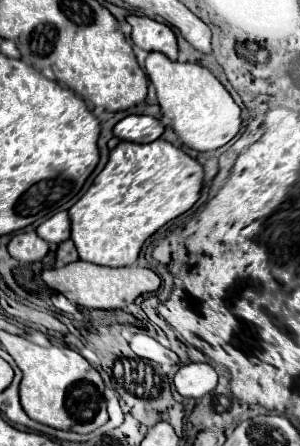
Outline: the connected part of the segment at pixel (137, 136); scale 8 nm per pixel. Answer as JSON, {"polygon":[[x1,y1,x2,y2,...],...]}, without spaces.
{"polygon":[[126,116,114,126,114,136,128,142,154,142,160,138,164,128,152,116]]}

